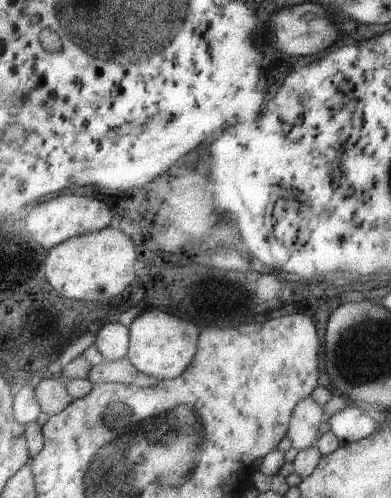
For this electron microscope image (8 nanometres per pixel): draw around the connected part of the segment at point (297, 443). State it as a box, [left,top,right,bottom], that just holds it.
[287,397,324,449]

